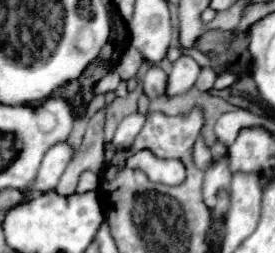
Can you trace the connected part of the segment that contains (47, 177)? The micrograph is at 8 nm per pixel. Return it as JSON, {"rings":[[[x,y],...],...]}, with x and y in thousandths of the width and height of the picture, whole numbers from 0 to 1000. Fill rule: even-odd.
{"rings":[[[215,561],[193,585],[178,585],[178,601],[164,609],[149,664],[127,696],[120,743],[142,759],[193,751],[207,735],[222,688],[236,680],[244,648],[258,640],[258,625],[265,625],[265,585],[244,561]]]}

